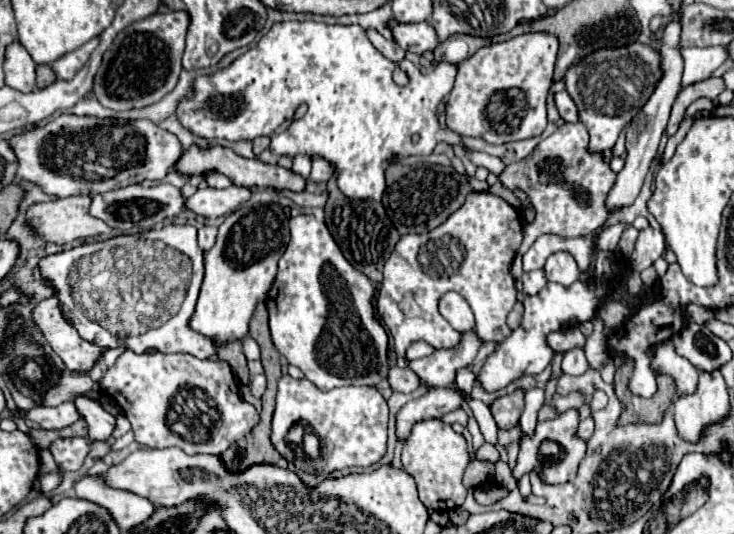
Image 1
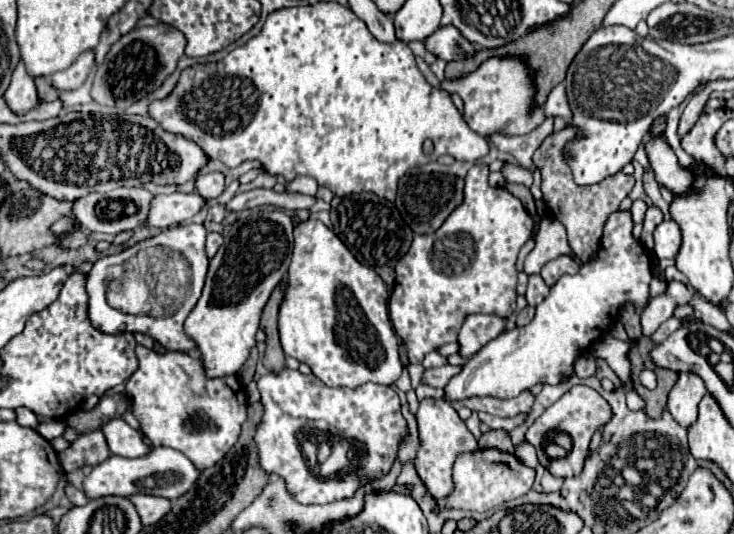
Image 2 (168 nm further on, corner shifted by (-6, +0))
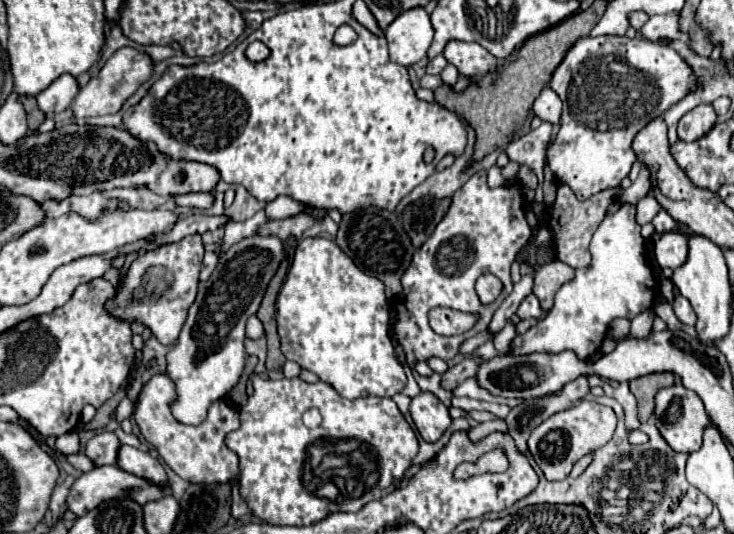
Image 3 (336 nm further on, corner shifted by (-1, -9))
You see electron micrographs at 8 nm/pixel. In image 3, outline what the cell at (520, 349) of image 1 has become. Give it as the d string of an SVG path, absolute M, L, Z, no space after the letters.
M621 205L615 213L607 215L597 227L591 241L591 263L585 269L577 269L575 277L567 281L555 295L551 311L537 321L525 335L517 335L511 341L511 355L527 353L563 353L573 351L579 359L593 357L609 329L609 323L617 317L633 319L647 311L655 297L655 281L651 269L645 263L645 249L641 227L635 223L635 207Z

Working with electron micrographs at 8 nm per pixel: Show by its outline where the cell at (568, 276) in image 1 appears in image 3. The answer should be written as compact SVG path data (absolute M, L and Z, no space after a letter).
M551 261L547 265L541 265L537 267L537 273L535 273L535 281L533 281L533 293L537 295L537 299L541 301L541 307L545 311L551 309L553 305L553 297L557 293L557 289L571 281L575 275L575 271L561 263L561 261Z

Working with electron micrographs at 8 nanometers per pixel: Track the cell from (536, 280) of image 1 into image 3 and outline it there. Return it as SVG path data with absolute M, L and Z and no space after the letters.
M531 293L531 295L527 295L527 297L521 301L521 305L519 305L519 309L517 309L517 315L519 315L521 319L527 319L527 317L541 319L545 313L543 313L543 309L541 309L541 305L539 305L539 299Z

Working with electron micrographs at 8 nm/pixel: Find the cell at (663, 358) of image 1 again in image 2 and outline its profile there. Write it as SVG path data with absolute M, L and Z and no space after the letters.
M682 372L678 382L668 394L668 410L672 418L684 426L690 428L696 422L696 412L700 400L706 396L706 386L700 380L700 376L692 372Z

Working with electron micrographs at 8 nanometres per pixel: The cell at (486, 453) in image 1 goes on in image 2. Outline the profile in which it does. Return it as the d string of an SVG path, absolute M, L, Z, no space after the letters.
M488 430L478 440L480 448L498 448L504 452L514 452L514 444L506 430Z

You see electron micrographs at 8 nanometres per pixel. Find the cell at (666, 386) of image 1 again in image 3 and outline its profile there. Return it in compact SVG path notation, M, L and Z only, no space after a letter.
M651 373L651 375L643 375L637 377L629 383L631 393L637 399L637 407L639 407L639 421L645 423L653 411L655 411L655 393L663 387L671 387L675 383L675 375L673 373Z

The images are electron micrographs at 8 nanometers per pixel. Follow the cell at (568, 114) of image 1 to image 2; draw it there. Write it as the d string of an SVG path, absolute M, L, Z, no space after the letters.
M556 84L552 88L552 92L548 94L548 100L544 104L544 112L546 112L546 116L552 116L552 118L560 116L566 122L572 120L572 112L570 112L570 106L568 106L568 100L566 100L564 84Z

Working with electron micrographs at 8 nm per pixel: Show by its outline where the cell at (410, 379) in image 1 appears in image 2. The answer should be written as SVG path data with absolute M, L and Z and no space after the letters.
M446 364L440 368L430 368L424 374L424 384L430 384L434 388L444 388L450 382L450 378L454 378L460 370L462 370L462 366L452 366L452 364Z

